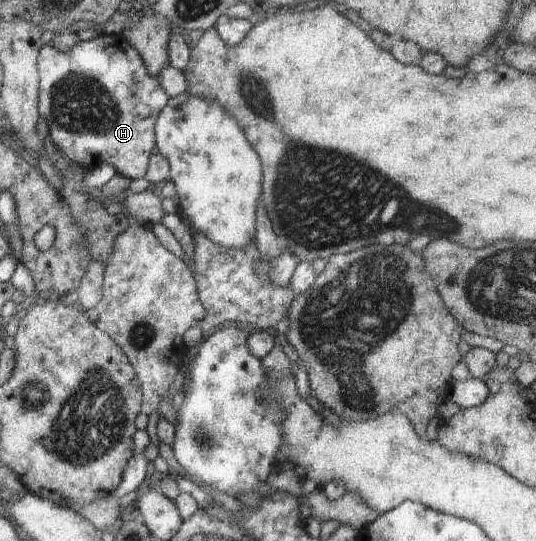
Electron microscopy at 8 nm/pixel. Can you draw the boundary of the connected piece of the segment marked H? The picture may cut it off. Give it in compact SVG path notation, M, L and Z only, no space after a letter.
M101 33L91 41L80 41L72 51L68 53L61 53L51 47L49 44L44 45L43 51L40 51L39 58L39 71L40 71L40 92L39 92L39 113L41 117L48 123L49 126L49 145L55 151L59 151L59 155L66 157L67 162L88 167L88 169L96 168L102 163L110 163L114 165L116 170L121 175L124 175L129 180L147 178L149 169L149 162L152 155L156 152L157 139L155 135L156 121L158 121L160 113L168 106L171 97L164 91L164 87L160 85L158 78L152 77L147 71L147 65L143 61L143 57L139 52L130 45L122 34L107 35Z

